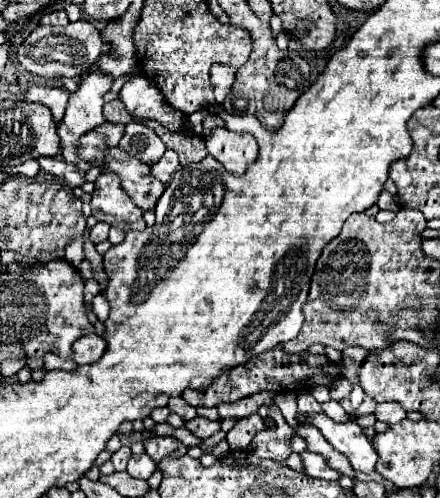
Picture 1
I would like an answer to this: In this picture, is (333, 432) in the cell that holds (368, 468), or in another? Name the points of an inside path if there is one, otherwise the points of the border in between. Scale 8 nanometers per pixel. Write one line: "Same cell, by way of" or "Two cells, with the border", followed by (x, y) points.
Same cell, by way of (351, 443)

